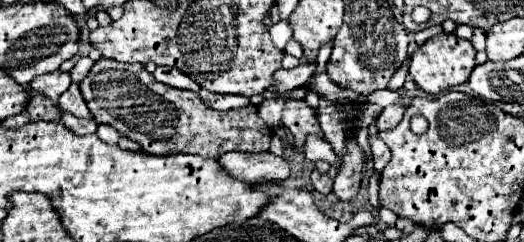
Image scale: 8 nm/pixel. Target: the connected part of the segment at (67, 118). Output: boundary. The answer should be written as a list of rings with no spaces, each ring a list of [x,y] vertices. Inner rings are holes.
[[[61,113],[61,119],[59,119],[67,129],[71,129],[73,133],[77,135],[87,135],[87,133],[95,133],[97,129],[97,121],[95,119],[79,119],[79,117],[73,117],[71,113]]]

